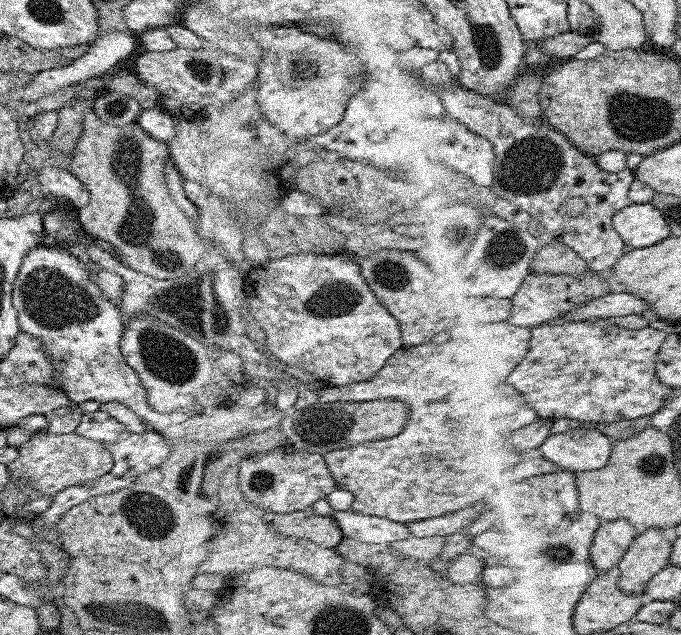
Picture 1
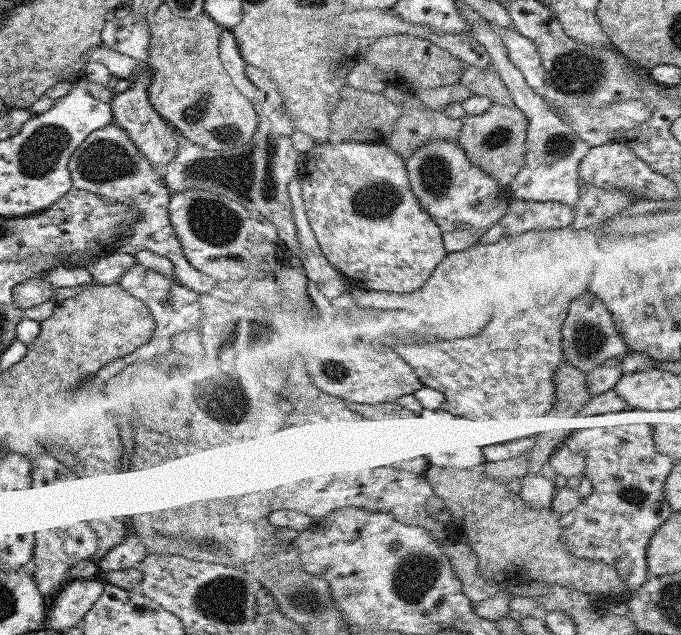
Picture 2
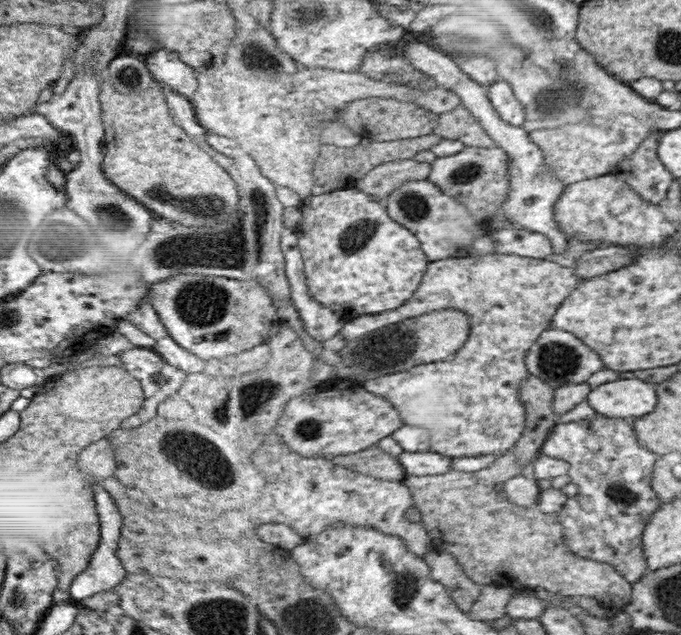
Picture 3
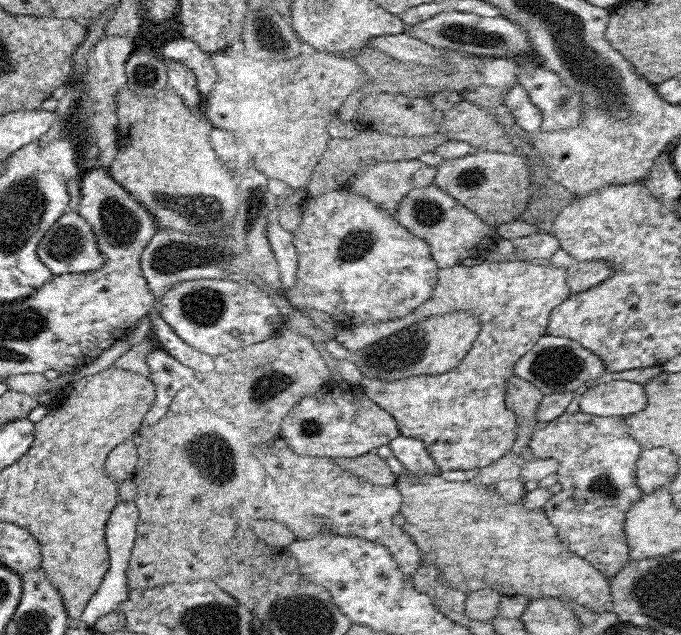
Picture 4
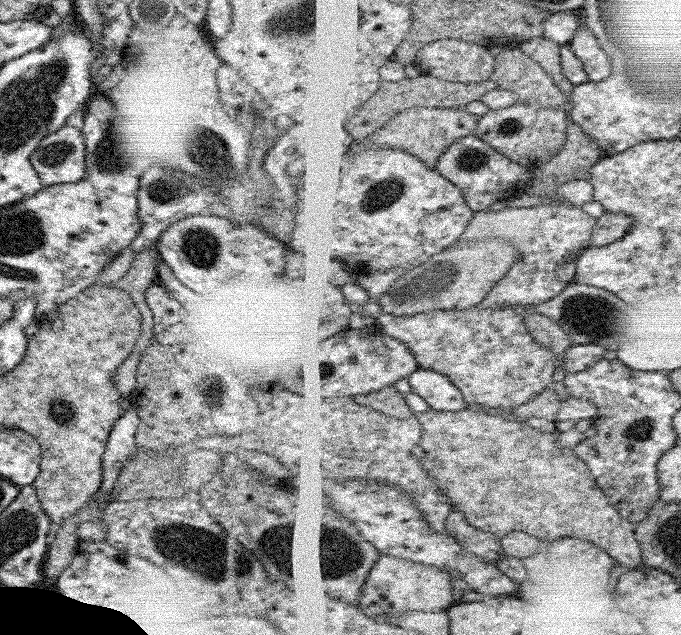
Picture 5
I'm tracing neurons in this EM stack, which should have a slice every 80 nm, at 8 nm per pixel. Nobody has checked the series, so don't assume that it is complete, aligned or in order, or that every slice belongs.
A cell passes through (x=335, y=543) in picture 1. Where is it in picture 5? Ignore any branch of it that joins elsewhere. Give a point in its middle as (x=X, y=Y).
(x=393, y=404)

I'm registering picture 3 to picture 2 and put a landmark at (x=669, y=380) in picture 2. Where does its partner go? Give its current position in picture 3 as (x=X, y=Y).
(x=638, y=386)

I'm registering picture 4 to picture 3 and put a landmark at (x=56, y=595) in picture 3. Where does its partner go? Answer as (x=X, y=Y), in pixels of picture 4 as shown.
(x=70, y=621)

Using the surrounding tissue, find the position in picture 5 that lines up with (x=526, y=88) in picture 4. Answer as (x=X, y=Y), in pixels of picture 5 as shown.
(x=571, y=43)

